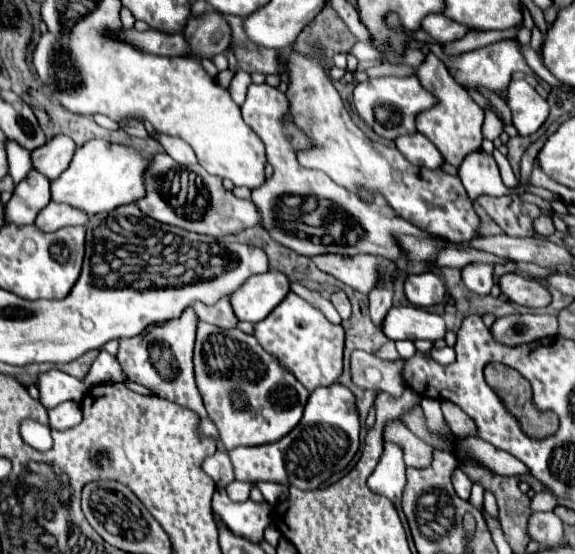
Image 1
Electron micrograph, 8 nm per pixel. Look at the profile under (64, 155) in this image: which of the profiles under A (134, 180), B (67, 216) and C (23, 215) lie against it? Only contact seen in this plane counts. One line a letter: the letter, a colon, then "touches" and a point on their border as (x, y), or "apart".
A: touches (66, 167)
B: apart
C: touches (41, 174)

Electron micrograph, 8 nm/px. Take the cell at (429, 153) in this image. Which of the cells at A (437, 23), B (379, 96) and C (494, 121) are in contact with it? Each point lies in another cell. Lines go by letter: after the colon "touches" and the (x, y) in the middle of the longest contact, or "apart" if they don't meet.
A: apart
B: touches (404, 135)
C: apart

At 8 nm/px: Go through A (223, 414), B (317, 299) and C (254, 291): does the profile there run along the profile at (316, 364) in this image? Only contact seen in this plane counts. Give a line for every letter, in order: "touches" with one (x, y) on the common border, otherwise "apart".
A: touches (279, 364)
B: touches (315, 307)
C: touches (272, 309)

